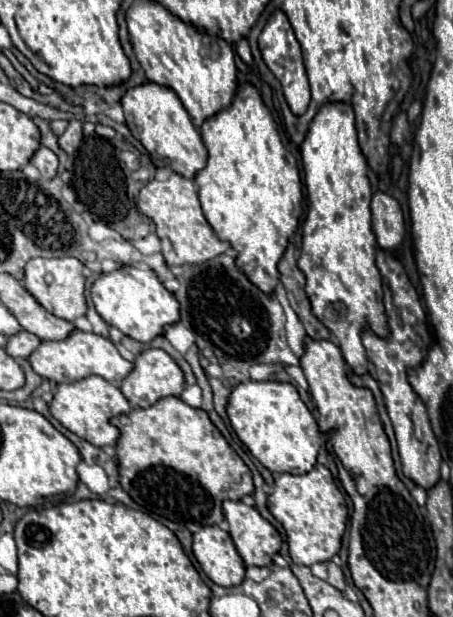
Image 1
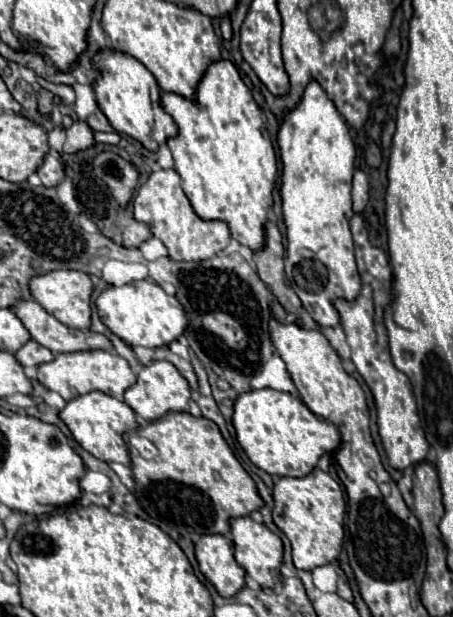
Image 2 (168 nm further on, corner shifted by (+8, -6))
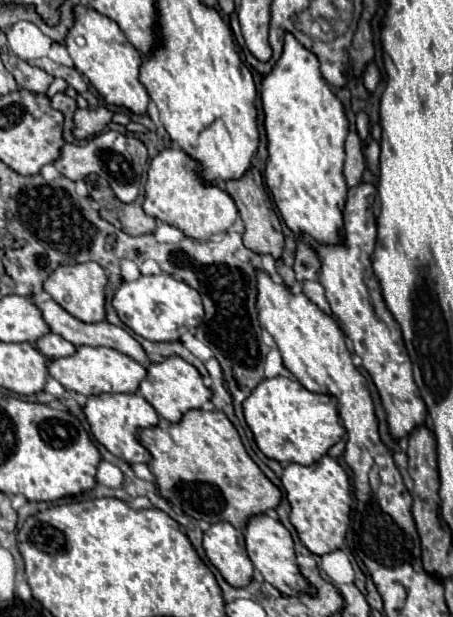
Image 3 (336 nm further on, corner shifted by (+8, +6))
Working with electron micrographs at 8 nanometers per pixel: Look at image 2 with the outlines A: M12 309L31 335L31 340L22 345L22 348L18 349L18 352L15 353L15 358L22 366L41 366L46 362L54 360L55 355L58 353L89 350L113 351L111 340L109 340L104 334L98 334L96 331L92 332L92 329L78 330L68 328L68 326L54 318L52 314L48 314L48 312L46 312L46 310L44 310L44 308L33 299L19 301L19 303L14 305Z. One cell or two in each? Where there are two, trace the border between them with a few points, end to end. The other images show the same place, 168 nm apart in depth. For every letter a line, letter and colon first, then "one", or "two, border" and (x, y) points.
A: two, border (31, 339), (33, 338), (41, 345), (48, 347), (55, 354)

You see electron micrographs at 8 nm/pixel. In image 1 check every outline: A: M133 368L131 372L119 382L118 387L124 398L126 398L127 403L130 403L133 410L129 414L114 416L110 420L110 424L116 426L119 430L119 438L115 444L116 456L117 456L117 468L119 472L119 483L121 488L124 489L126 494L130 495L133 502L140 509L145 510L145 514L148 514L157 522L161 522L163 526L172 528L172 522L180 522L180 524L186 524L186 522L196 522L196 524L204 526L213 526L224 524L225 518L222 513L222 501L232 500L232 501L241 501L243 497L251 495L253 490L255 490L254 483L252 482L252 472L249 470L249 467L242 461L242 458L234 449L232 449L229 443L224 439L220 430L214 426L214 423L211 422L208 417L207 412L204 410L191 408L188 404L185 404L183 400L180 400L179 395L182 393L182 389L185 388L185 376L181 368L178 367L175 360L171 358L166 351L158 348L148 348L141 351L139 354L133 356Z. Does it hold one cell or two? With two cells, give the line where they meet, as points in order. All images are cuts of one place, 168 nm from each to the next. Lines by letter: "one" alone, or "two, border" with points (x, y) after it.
A: two, border (178, 397), (176, 395), (167, 395), (147, 407), (133, 408)

